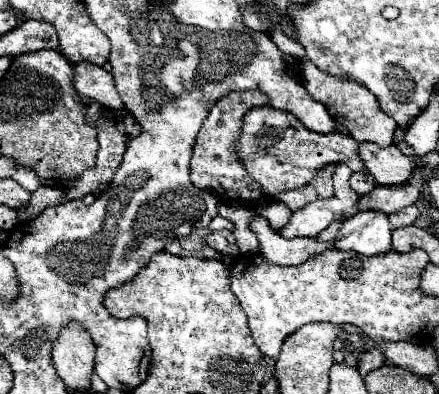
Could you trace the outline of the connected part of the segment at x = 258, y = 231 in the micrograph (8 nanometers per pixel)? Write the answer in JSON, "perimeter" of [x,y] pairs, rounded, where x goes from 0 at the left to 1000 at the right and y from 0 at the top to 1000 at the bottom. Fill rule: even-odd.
{"perimeter":[[[583,543],[574,553],[574,563],[569,563],[569,584],[592,609],[592,645],[601,645],[620,670],[674,675],[674,670],[688,670],[702,655],[715,655],[715,650],[733,645],[738,635],[756,629],[756,614],[761,614],[774,574],[788,558],[793,558],[788,548],[761,558],[743,584],[733,584],[715,604],[665,604],[665,609],[651,609],[629,584],[620,584],[620,574],[610,569],[610,558],[601,548]]]}

